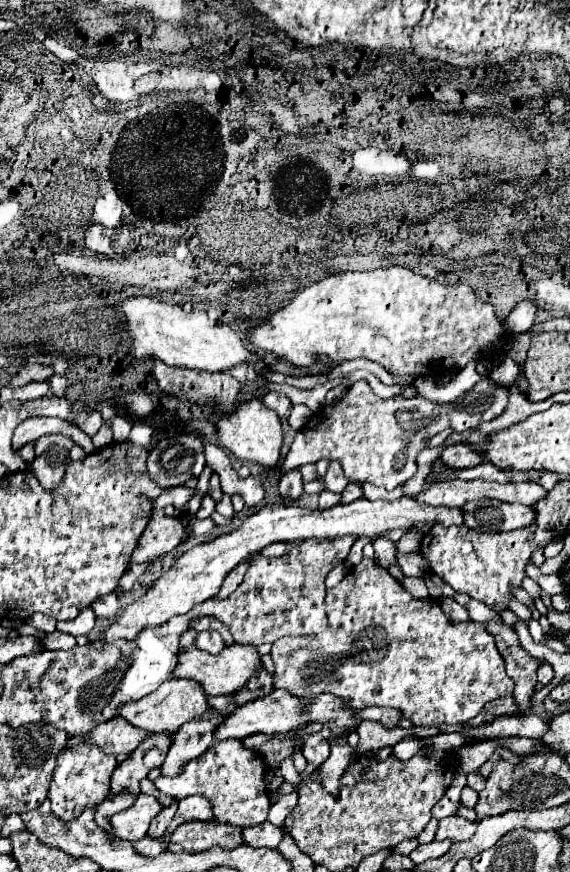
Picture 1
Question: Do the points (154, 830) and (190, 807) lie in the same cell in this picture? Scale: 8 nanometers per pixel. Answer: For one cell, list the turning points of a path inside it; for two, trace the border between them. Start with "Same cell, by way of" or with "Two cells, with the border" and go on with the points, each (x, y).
Two cells, with the border (160, 839), (163, 837), (163, 834), (167, 831), (167, 828), (169, 827), (169, 824), (171, 823), (173, 816), (175, 816), (178, 808), (178, 803)

